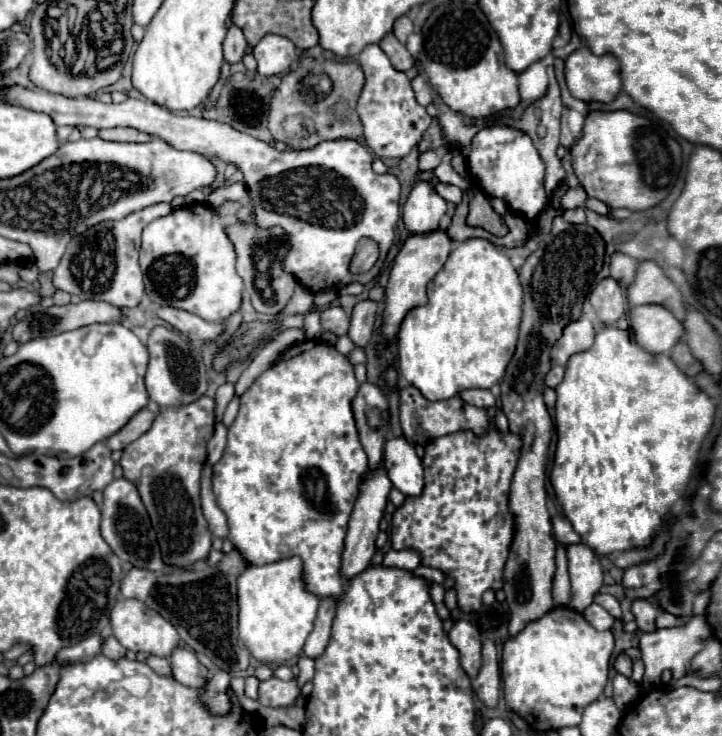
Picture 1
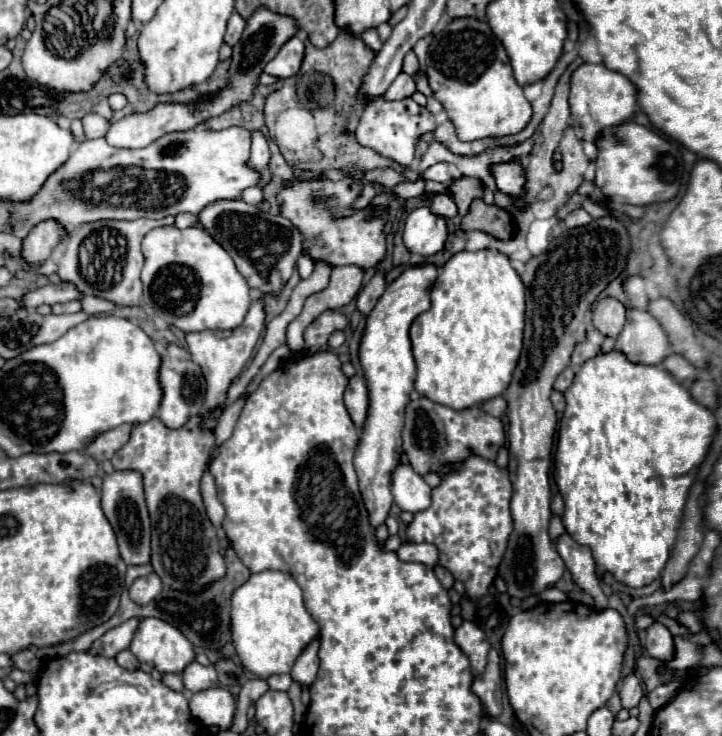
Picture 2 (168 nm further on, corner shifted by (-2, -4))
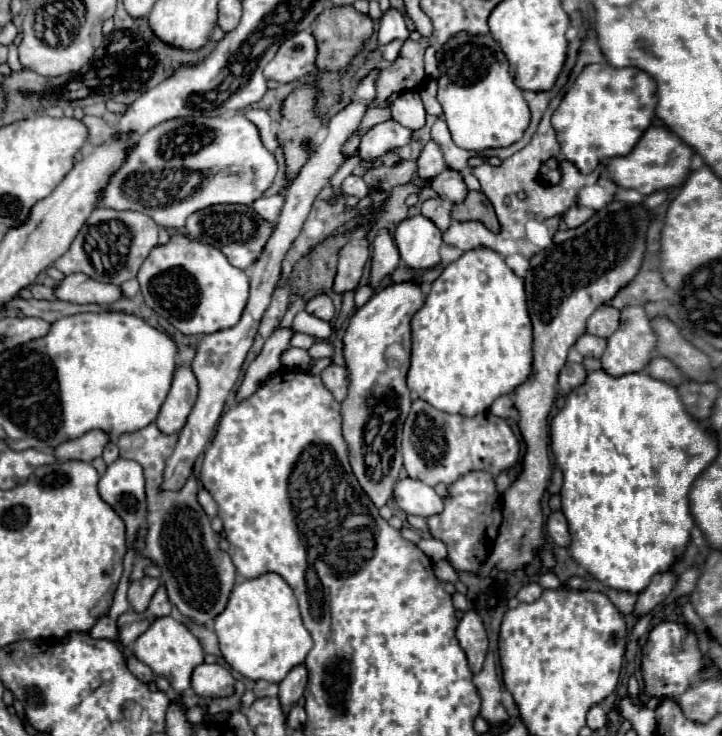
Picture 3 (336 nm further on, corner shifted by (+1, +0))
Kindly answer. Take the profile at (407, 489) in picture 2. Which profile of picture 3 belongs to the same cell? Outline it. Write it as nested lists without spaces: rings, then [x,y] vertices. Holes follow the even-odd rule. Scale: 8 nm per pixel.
[[[409,476],[395,482],[393,496],[405,514],[417,514],[425,518],[443,510],[441,496],[431,486],[423,484],[421,480],[411,480]]]

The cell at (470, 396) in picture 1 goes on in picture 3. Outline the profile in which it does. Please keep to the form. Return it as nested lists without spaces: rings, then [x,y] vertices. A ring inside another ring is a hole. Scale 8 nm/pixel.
[[[499,396],[491,408],[489,408],[491,414],[499,416],[499,418],[517,418],[517,410],[513,408],[513,398],[511,396]]]

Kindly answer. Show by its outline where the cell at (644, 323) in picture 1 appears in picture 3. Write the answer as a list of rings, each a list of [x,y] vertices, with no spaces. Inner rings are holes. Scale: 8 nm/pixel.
[[[625,306],[621,310],[621,326],[619,330],[607,338],[607,350],[601,356],[603,370],[611,376],[623,376],[629,372],[641,372],[647,368],[651,356],[655,352],[655,332],[651,328],[651,320],[647,318],[641,306]]]

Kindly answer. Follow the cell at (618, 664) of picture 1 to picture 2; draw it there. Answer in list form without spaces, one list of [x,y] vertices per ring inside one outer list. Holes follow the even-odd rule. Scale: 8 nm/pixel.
[[[634,674],[626,676],[626,680],[624,680],[624,688],[620,690],[622,706],[624,706],[626,710],[630,710],[634,704],[640,702],[642,694],[644,694],[644,692],[642,692],[642,686],[640,686],[640,682],[636,680],[636,676],[634,676]]]

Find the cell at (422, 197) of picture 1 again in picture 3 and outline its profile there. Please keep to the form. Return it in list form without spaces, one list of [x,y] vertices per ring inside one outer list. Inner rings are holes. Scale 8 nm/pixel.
[[[411,216],[411,218],[405,218],[397,230],[395,230],[395,244],[399,248],[399,254],[401,258],[405,260],[405,264],[409,268],[415,268],[415,270],[421,270],[421,268],[433,268],[441,262],[441,244],[443,244],[443,232],[431,222],[427,220],[425,216]]]

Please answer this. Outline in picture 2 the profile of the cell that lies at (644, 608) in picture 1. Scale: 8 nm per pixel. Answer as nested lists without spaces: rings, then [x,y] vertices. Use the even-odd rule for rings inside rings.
[[[656,622],[646,630],[646,650],[660,662],[668,662],[674,658],[674,636],[664,624]]]

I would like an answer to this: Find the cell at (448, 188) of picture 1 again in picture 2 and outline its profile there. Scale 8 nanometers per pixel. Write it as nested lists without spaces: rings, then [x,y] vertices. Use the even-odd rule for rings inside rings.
[[[436,194],[430,202],[430,212],[436,216],[442,216],[442,218],[456,218],[458,216],[458,208],[448,194]]]

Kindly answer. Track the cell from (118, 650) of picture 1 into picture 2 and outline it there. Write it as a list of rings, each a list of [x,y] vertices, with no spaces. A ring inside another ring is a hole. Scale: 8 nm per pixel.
[[[124,650],[124,652],[120,652],[118,656],[116,656],[116,662],[122,666],[122,668],[126,668],[126,670],[138,670],[140,668],[140,662],[136,660],[136,656],[130,652],[130,650]]]

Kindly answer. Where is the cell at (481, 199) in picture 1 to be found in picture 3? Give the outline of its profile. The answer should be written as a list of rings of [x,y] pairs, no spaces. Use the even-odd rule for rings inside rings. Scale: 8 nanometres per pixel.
[[[469,192],[469,196],[465,198],[465,202],[453,206],[451,218],[459,220],[459,222],[479,220],[491,232],[499,232],[499,220],[497,220],[495,210],[491,208],[491,204],[489,204],[489,200],[485,198],[483,192]]]

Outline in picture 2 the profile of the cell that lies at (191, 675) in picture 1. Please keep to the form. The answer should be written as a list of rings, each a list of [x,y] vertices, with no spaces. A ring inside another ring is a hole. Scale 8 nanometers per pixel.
[[[198,662],[188,664],[186,670],[182,672],[182,680],[186,690],[190,692],[202,692],[202,690],[218,686],[218,674],[212,664],[210,666],[202,666]]]

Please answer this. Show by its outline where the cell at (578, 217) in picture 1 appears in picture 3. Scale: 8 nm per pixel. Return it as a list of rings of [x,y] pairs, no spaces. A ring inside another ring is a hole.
[[[573,204],[573,206],[565,212],[563,220],[565,220],[567,228],[577,228],[579,224],[587,222],[587,220],[593,216],[593,212],[595,212],[595,210],[591,210],[591,208],[585,208],[585,206],[581,206],[581,204]]]

